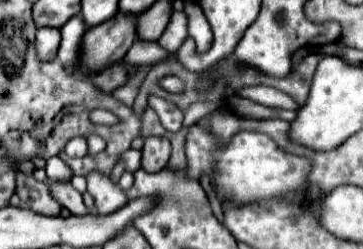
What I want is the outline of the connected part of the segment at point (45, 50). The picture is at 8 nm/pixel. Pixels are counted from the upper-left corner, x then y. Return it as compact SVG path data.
M39 27L37 29L37 53L43 61L55 59L59 49L59 29L55 27Z

